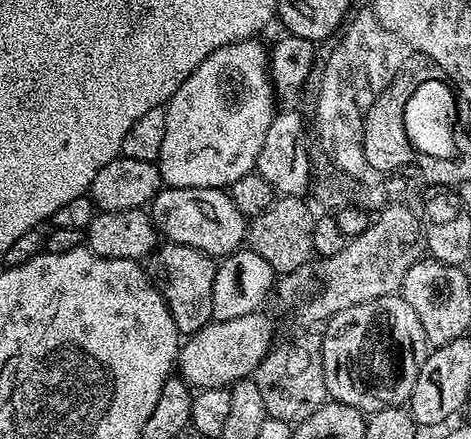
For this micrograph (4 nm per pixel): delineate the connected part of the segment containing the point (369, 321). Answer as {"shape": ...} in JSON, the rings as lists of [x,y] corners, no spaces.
{"shape":[[[399,293],[382,296],[378,300],[370,300],[366,304],[358,304],[354,308],[338,312],[328,319],[323,327],[322,337],[322,364],[326,372],[329,399],[350,404],[350,408],[358,408],[365,415],[382,408],[405,405],[412,397],[418,372],[430,353],[426,332],[422,332],[422,324],[418,324],[414,308],[410,308],[410,304],[406,304]]]}

